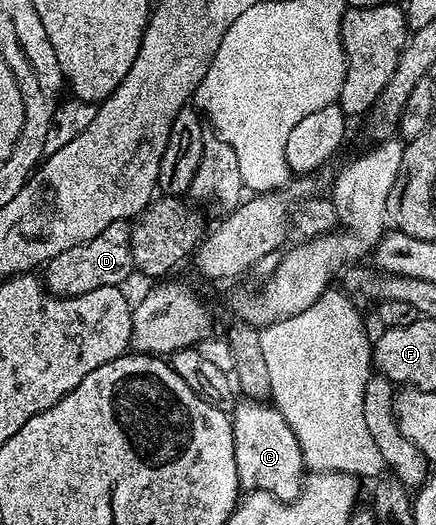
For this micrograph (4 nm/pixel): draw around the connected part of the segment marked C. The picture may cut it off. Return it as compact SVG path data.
M237 401L230 417L234 432L234 460L241 487L248 492L265 490L282 502L293 502L300 494L306 467L290 425L267 401Z

